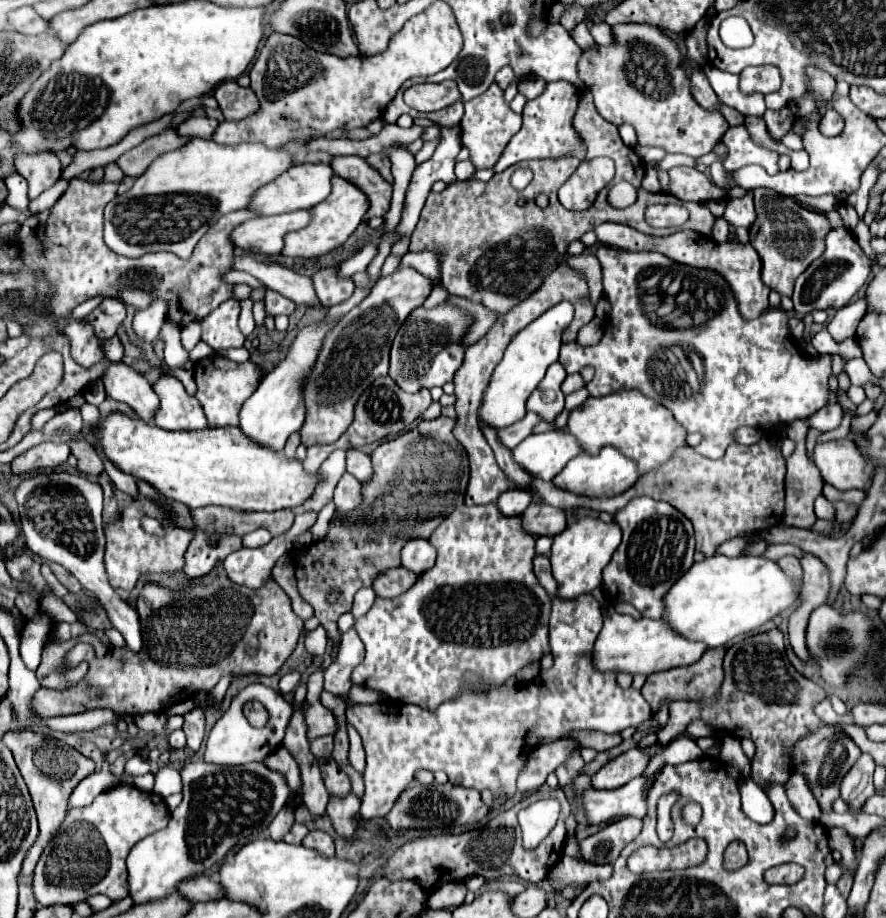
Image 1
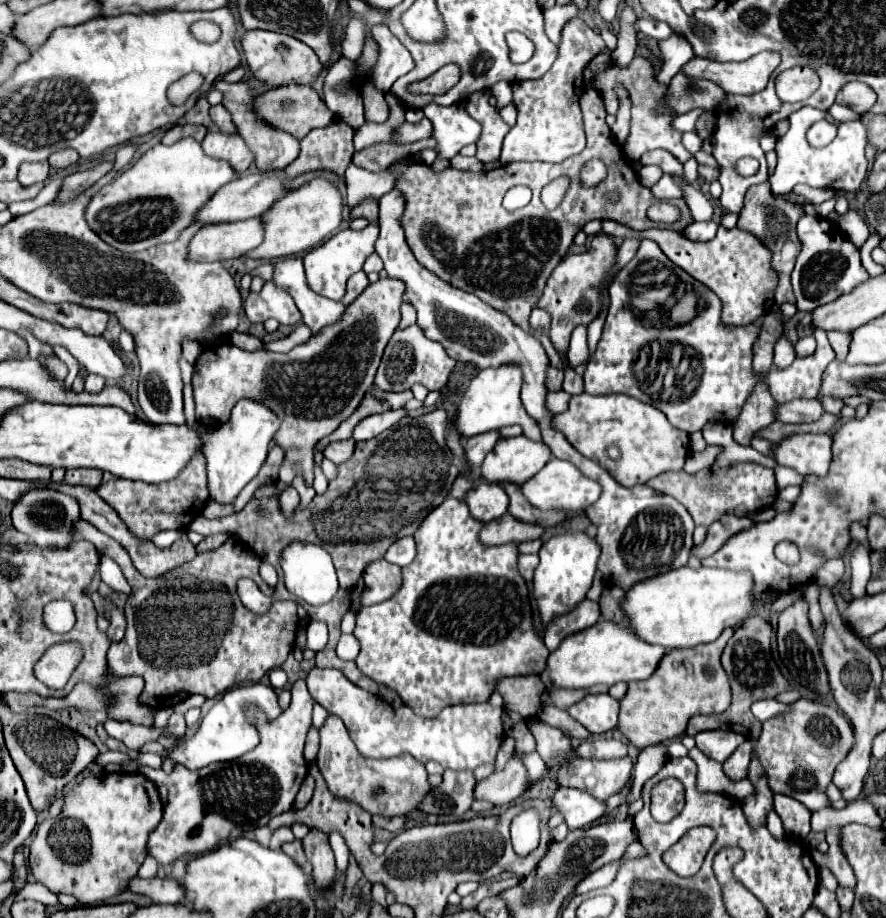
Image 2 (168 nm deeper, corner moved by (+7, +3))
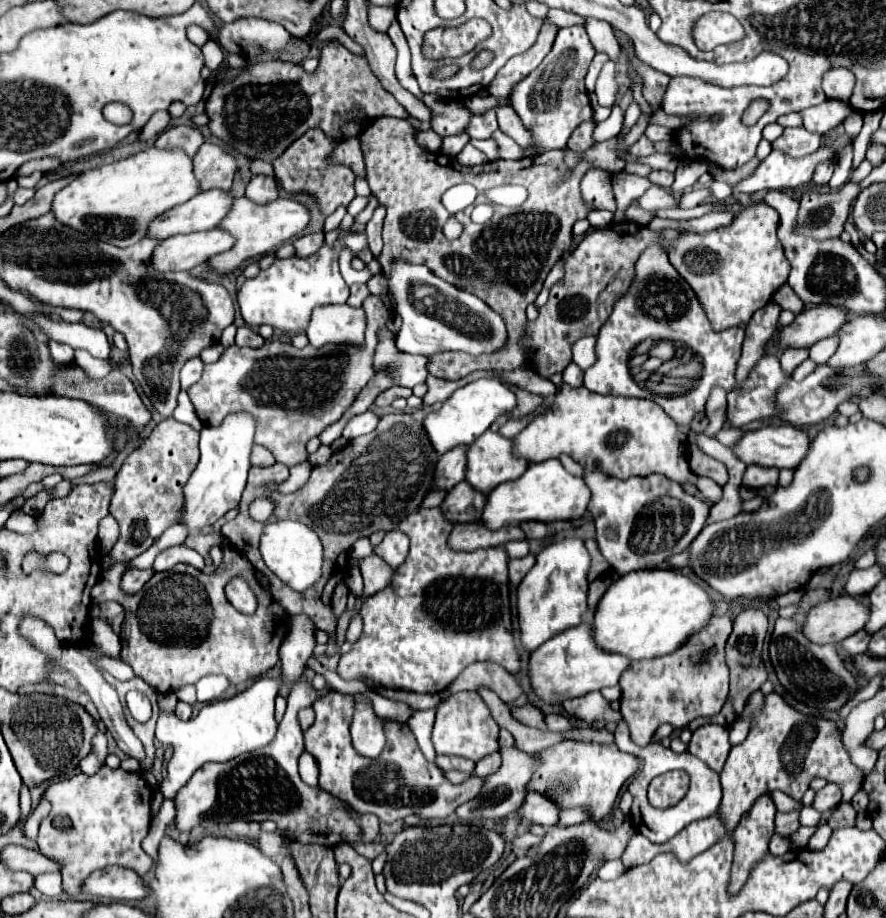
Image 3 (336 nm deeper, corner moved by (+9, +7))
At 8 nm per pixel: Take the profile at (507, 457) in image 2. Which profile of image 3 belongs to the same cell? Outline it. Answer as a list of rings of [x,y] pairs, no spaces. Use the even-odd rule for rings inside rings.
[[[486,431],[466,451],[466,481],[476,491],[486,491],[498,487],[500,483],[514,481],[526,471],[528,463],[512,455],[512,441]]]

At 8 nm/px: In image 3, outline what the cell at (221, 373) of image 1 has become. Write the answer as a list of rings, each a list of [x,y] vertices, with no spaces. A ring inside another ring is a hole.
[[[370,295],[362,307],[366,309],[366,319],[368,319],[364,347],[324,345],[322,349],[314,349],[312,345],[308,345],[304,349],[296,349],[292,343],[282,343],[282,341],[266,341],[260,349],[236,347],[236,345],[228,347],[226,353],[216,363],[204,367],[202,379],[188,389],[188,397],[194,405],[200,421],[204,425],[218,427],[218,425],[222,425],[224,417],[230,413],[248,413],[256,419],[256,435],[254,435],[256,445],[264,445],[268,451],[272,451],[276,461],[284,463],[286,467],[294,467],[294,465],[306,461],[308,439],[320,435],[328,425],[336,423],[374,375],[372,359],[374,359],[376,343],[378,343],[376,333],[390,319],[392,305],[390,305],[388,297]]]

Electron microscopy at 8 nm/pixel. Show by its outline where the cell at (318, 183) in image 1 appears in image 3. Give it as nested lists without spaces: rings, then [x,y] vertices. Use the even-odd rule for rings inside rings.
[[[218,189],[198,193],[190,201],[176,205],[176,209],[170,209],[160,217],[152,219],[146,237],[164,241],[172,235],[212,229],[218,225],[218,221],[222,221],[222,217],[230,209],[230,203],[232,203],[232,195],[222,193]]]

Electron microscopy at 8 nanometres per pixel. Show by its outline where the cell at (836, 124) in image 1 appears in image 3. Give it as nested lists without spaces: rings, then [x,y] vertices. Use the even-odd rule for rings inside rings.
[[[786,127],[782,137],[778,137],[772,143],[772,149],[778,149],[790,157],[796,157],[796,159],[814,153],[818,147],[820,147],[820,135],[810,133],[804,127],[796,127],[796,129]]]

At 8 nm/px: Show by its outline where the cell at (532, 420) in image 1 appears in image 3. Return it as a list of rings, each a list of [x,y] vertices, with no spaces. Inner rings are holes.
[[[466,447],[450,449],[448,453],[438,457],[436,463],[436,473],[434,473],[434,483],[430,491],[450,491],[456,483],[462,481],[466,473]]]

